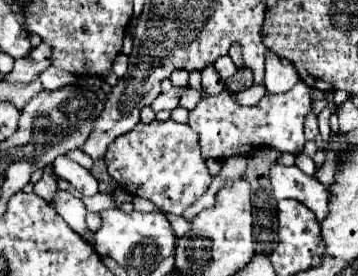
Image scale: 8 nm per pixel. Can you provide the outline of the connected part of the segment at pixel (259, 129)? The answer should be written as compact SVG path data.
M297 82L289 92L283 94L265 94L263 100L255 106L243 106L235 100L235 94L229 88L223 88L217 96L205 96L201 102L189 112L189 126L199 134L201 156L227 160L231 156L247 156L255 148L271 146L279 152L301 154L305 146L303 124L307 114L313 110L311 90L307 84Z

